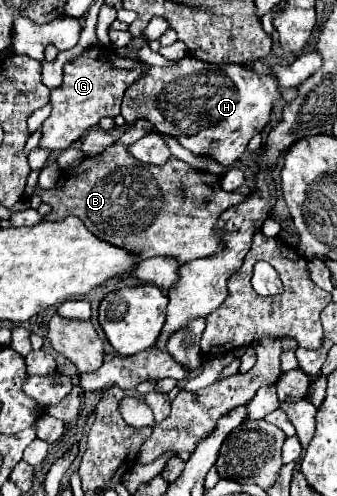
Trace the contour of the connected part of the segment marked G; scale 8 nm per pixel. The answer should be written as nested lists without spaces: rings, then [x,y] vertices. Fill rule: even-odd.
[[[101,45],[87,49],[83,55],[66,63],[63,70],[63,85],[51,91],[53,111],[49,119],[45,119],[43,123],[41,147],[47,147],[55,153],[63,151],[71,147],[83,133],[95,127],[99,119],[117,117],[125,89],[137,79],[145,77],[147,71],[149,71],[149,65],[137,59],[119,57],[113,53],[113,49],[109,53],[109,49]]]

